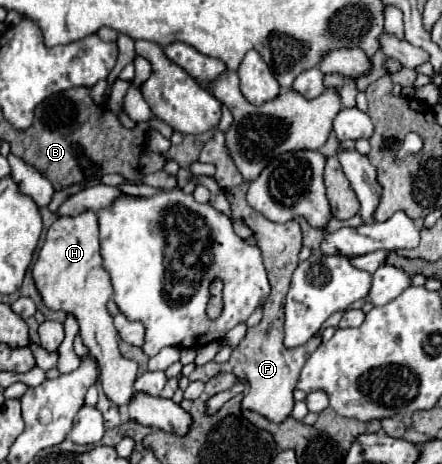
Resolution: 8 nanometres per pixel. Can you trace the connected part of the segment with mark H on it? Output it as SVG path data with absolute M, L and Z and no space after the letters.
M85 211L75 217L59 217L49 227L37 263L33 265L33 279L49 309L61 309L77 317L83 343L99 363L103 391L109 401L117 407L129 405L135 395L133 383L137 379L137 363L127 361L117 347L117 329L107 311L107 301L113 295L113 287L107 271L101 265L99 227L93 211Z

